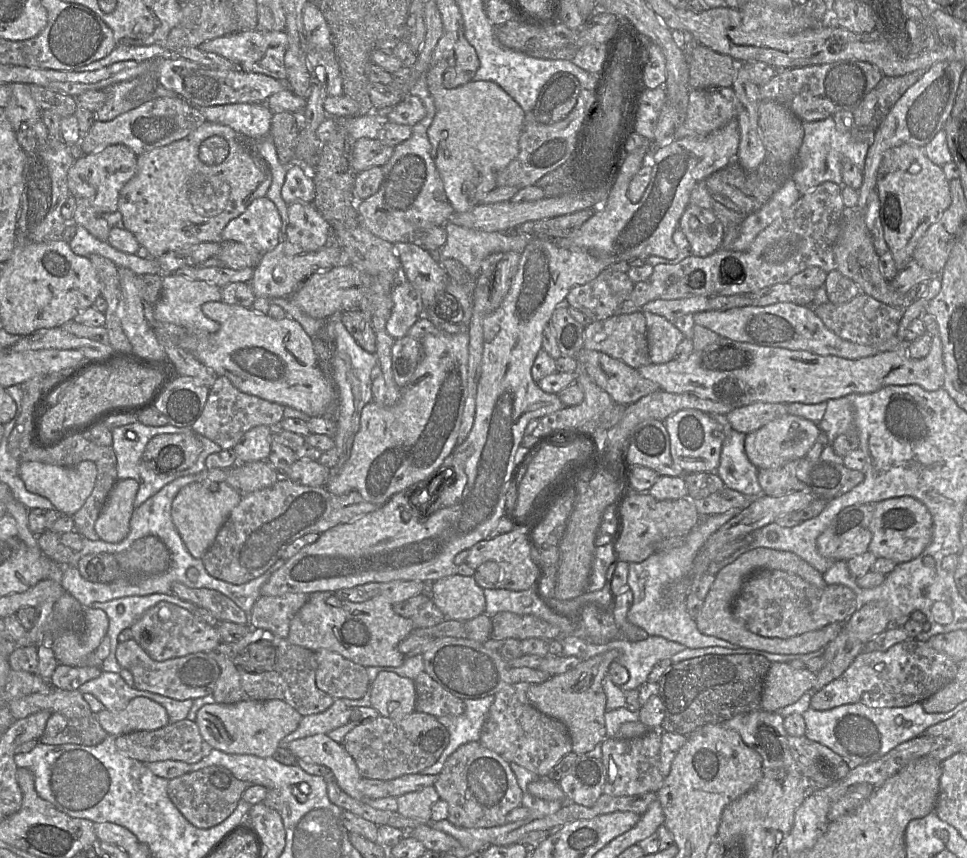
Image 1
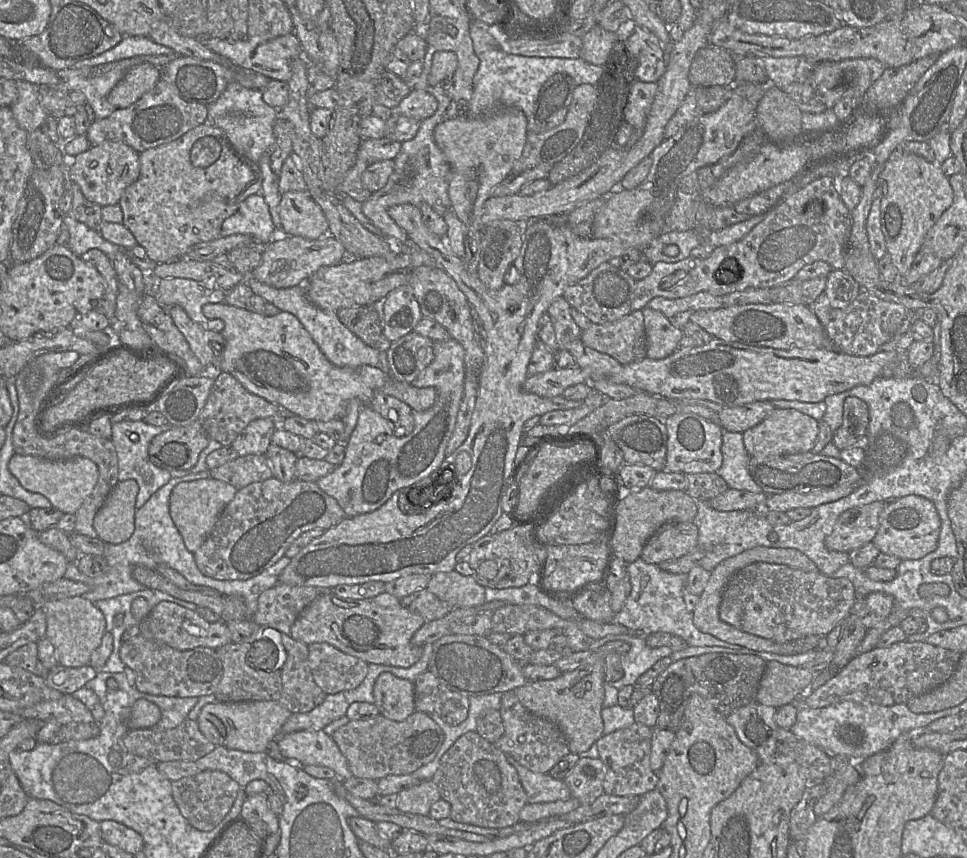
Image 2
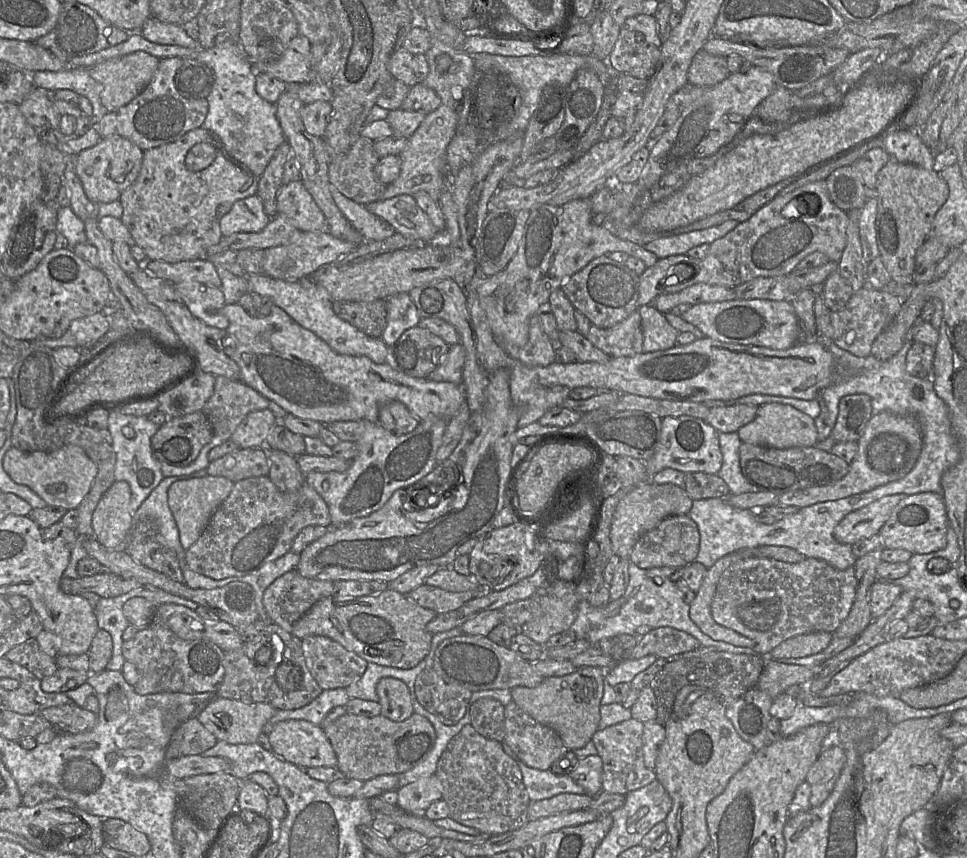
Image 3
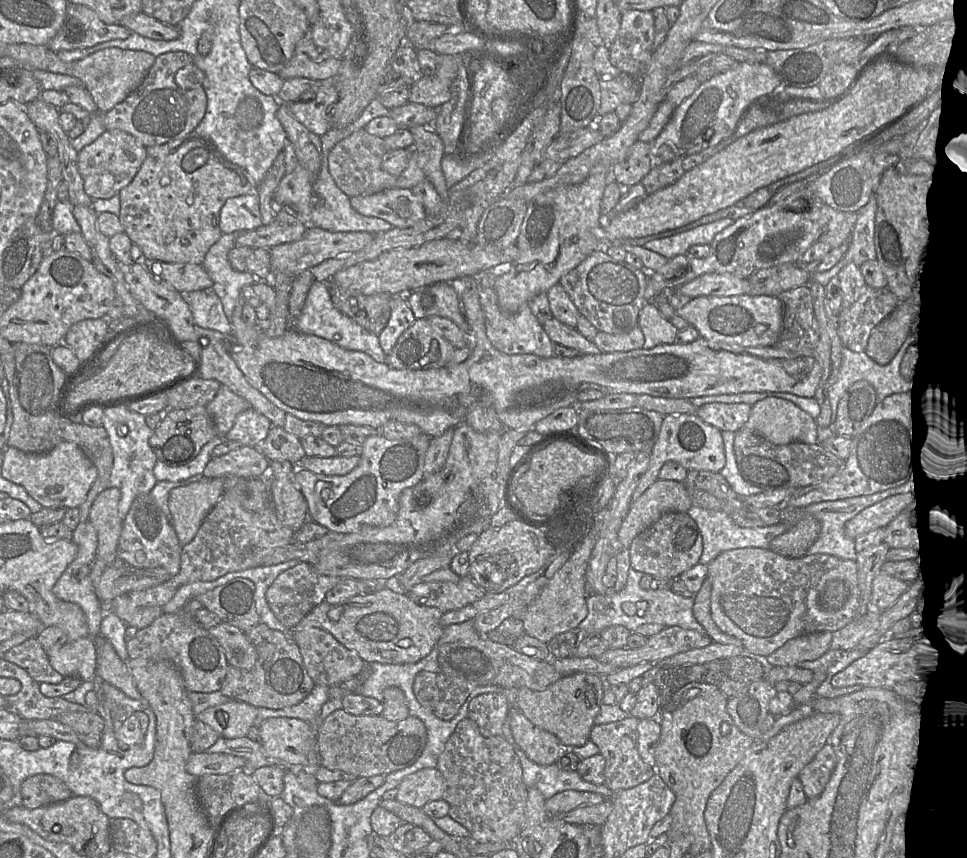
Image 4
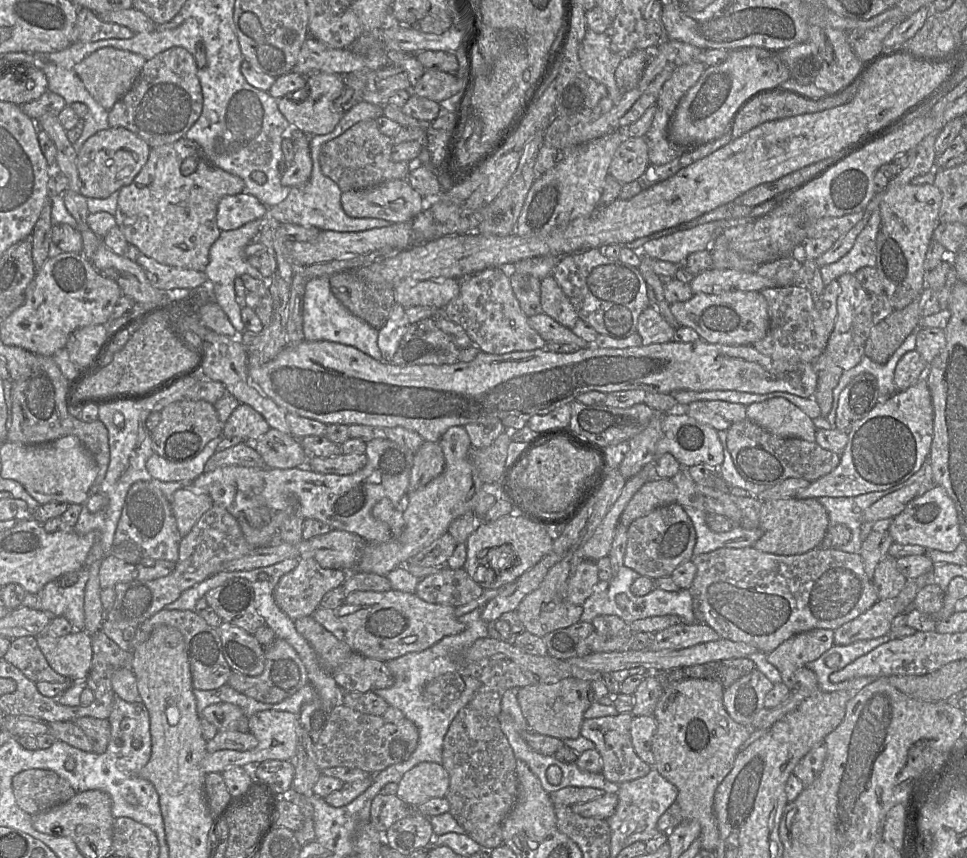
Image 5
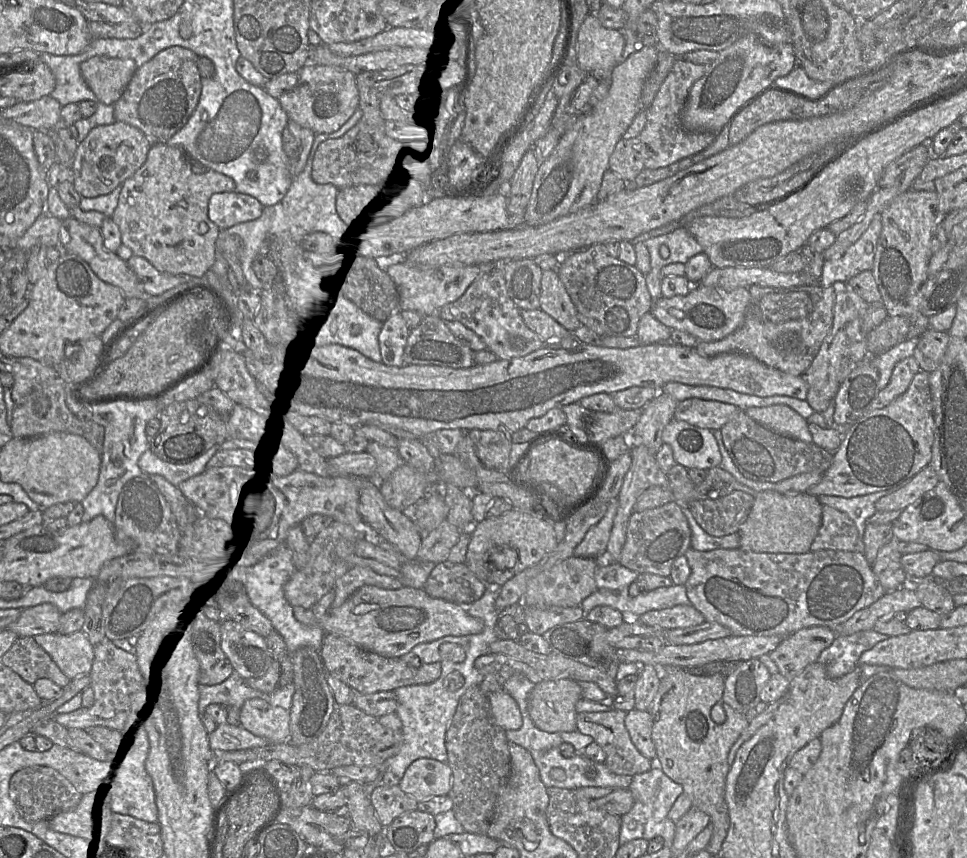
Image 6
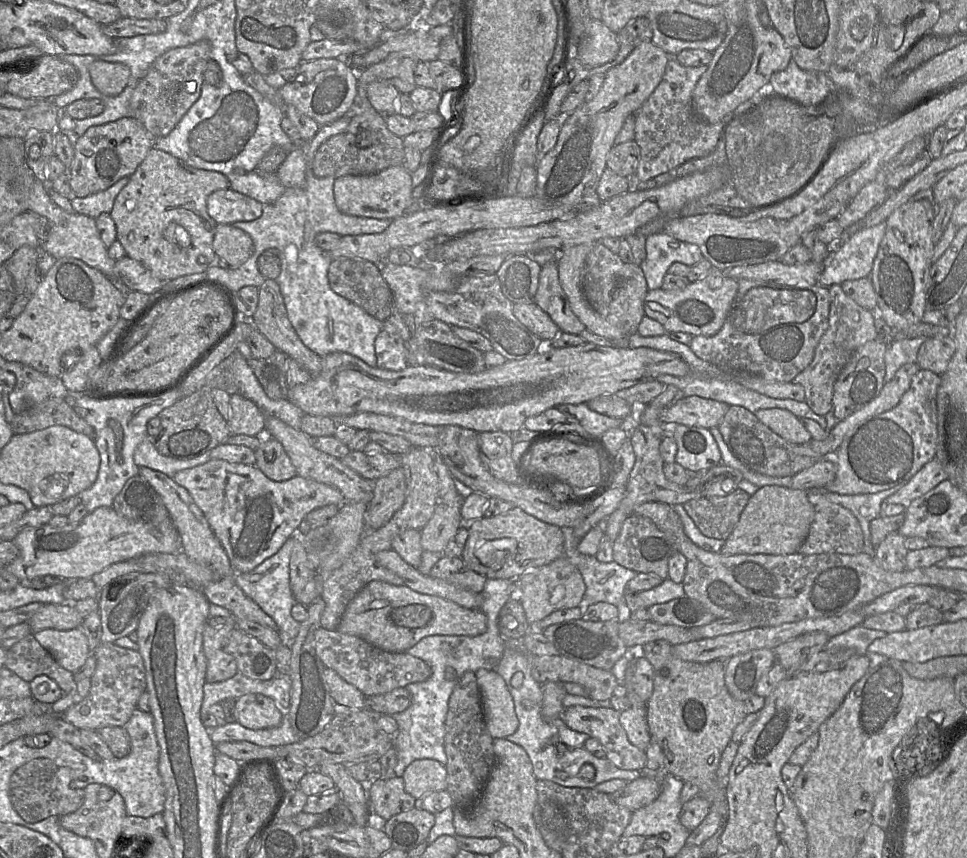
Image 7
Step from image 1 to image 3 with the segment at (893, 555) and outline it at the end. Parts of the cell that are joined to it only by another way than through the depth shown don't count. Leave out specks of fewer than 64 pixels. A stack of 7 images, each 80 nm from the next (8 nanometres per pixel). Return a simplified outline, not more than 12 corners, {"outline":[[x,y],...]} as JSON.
{"outline":[[908,495],[879,534],[885,548],[946,547],[942,495]]}

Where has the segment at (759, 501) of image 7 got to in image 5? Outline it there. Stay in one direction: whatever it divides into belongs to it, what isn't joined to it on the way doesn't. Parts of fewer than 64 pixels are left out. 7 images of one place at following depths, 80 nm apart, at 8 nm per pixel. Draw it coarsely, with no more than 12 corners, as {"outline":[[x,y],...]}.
{"outline":[[817,498],[761,504],[753,547],[783,556],[820,546],[828,526]]}

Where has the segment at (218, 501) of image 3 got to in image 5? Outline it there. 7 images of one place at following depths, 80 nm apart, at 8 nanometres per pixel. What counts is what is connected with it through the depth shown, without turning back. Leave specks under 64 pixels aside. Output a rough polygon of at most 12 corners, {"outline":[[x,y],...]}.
{"outline":[[190,488],[174,492],[171,507],[181,537],[213,504]]}

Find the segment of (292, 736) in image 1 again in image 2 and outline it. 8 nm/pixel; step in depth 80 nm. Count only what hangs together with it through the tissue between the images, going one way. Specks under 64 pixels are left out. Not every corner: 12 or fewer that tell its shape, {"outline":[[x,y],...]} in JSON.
{"outline":[[343,692],[306,713],[292,713],[274,737],[319,731],[346,715]]}

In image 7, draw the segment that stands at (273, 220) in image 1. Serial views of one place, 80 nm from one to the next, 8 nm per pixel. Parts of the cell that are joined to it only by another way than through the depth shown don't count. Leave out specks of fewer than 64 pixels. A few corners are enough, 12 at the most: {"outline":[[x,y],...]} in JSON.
{"outline":[[230,188],[207,199],[217,224],[256,220],[257,200]]}

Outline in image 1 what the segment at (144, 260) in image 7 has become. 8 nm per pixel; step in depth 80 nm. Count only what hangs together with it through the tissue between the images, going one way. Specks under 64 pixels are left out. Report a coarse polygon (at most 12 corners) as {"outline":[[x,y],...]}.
{"outline":[[206,121],[137,157],[124,228],[149,258],[222,242],[272,182]]}

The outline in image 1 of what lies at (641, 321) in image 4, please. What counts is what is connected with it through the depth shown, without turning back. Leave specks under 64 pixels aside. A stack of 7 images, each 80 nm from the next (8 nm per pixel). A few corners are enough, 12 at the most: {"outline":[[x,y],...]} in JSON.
{"outline":[[645,311],[651,363],[677,356],[684,334],[663,316]]}

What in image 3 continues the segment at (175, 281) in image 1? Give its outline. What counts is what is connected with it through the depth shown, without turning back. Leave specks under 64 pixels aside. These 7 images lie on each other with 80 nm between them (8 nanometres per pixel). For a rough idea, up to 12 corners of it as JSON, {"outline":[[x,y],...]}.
{"outline":[[196,281],[173,288],[194,317],[229,327],[220,288]]}

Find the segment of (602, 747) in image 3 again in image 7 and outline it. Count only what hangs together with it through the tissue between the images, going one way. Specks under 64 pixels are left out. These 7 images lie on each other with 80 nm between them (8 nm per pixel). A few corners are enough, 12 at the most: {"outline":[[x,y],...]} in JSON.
{"outline":[[571,706],[560,719],[597,739],[622,770],[645,769],[613,708]]}

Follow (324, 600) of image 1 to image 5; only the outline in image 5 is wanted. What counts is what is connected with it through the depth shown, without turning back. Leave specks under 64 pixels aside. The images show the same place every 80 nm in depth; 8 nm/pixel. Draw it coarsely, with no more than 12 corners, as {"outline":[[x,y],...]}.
{"outline":[[356,591],[311,616],[381,661],[465,630],[415,593]]}

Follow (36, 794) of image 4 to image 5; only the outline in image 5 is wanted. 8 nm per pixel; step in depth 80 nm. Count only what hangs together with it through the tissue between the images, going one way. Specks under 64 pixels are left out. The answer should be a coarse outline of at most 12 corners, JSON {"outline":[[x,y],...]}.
{"outline":[[28,769],[12,779],[17,805],[33,816],[77,793],[60,775]]}

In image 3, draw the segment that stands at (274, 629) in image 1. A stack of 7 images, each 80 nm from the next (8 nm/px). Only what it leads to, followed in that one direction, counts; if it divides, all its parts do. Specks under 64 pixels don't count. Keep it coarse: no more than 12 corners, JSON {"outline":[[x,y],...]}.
{"outline":[[301,576],[277,578],[264,592],[273,624],[292,632],[335,582]]}

